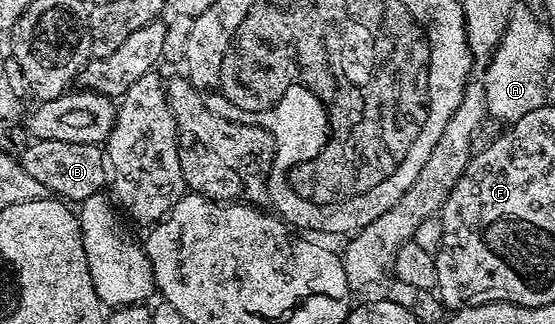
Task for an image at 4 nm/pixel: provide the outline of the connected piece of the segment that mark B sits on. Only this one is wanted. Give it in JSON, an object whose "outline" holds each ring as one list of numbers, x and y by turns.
{"outline":[[39,139,27,146,20,156,23,169,34,174,55,196,63,200,81,201,99,194,102,186,108,183,108,163,104,151,96,143,73,143,72,141,56,141,55,139]]}

